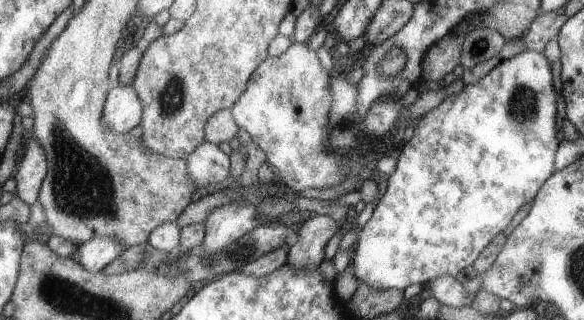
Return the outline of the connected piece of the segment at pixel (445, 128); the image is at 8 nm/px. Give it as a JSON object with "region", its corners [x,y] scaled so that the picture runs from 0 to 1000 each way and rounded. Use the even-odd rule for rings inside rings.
{"region":[[[899,159],[884,169],[878,181],[861,184],[832,238],[824,244],[817,263],[796,266],[786,291],[777,291],[764,303],[748,334],[721,363],[709,391],[709,419],[704,438],[697,438],[687,459],[687,484],[680,500],[678,531],[661,559],[664,588],[656,606],[649,638],[635,681],[622,713],[615,716],[615,750],[603,778],[601,838],[611,863],[615,881],[642,900],[642,906],[693,906],[704,888],[721,888],[728,894],[735,878],[743,878],[752,863],[781,863],[796,841],[810,831],[820,794],[841,763],[841,750],[865,722],[872,706],[875,681],[889,663],[896,638],[911,634],[933,566],[945,550],[950,519],[947,500],[957,463],[957,431],[954,431],[954,288],[947,269],[947,219],[943,194],[932,163]]]}

